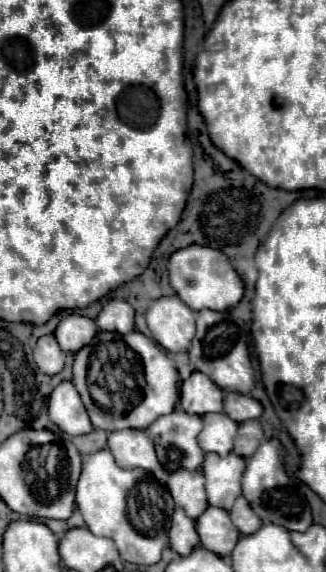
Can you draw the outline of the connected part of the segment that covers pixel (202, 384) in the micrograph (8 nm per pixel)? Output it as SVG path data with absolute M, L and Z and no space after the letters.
M194 371L184 383L182 383L182 395L180 395L180 405L186 413L194 415L204 415L212 411L222 411L222 401L224 401L224 391L210 381L204 373Z

